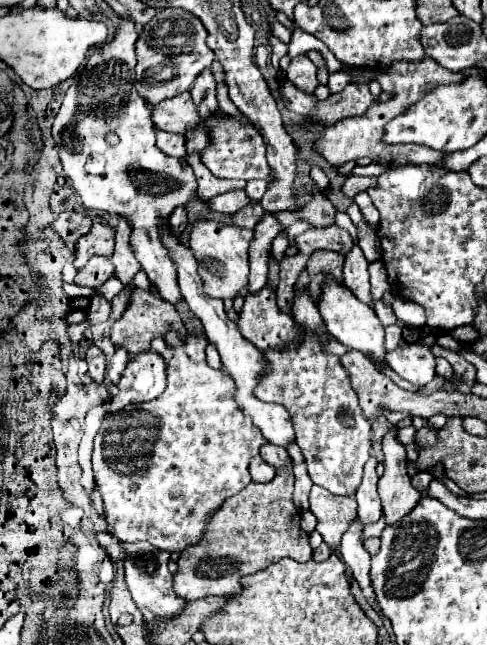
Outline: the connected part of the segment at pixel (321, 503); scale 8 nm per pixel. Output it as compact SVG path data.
M314 485L310 491L310 511L316 515L316 531L336 551L342 535L356 517L356 499L328 493L324 487Z

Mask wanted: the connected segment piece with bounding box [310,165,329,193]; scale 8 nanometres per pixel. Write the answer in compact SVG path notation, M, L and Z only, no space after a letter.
M313 165L311 167L310 176L318 186L318 189L324 193L329 183L329 180L323 170L318 165Z

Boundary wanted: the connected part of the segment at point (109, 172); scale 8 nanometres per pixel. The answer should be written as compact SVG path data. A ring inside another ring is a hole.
M124 19L114 33L114 39L108 39L100 47L92 49L84 65L80 65L74 83L68 87L64 101L60 105L60 111L52 125L52 137L58 143L60 161L64 167L64 173L72 179L72 185L76 193L82 197L84 207L88 209L102 209L108 213L118 213L124 217L132 227L130 247L140 261L142 269L146 271L148 279L158 287L158 293L172 305L176 305L182 295L178 291L176 281L176 261L172 259L170 251L164 247L160 239L160 225L162 221L168 221L172 211L176 207L186 207L194 199L198 199L198 183L194 177L192 167L184 157L170 157L162 153L156 147L156 129L150 117L148 103L136 93L134 89L134 67L136 67L136 53L134 43L138 39L136 23L132 19ZM114 133L118 135L118 145L108 145L106 135Z

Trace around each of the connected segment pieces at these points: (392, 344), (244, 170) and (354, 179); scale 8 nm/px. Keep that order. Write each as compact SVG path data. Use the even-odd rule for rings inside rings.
M390 325L386 329L384 347L388 351L393 351L400 345L400 337L402 337L402 331L398 325Z
M212 113L205 119L206 131L210 137L208 147L200 153L202 163L220 179L264 179L268 181L268 165L266 165L266 149L264 139L252 123L244 123L236 117L219 119Z
M350 175L344 185L342 185L342 193L348 197L348 199L354 199L358 193L370 189L370 187L376 187L376 177L360 177L360 175Z

